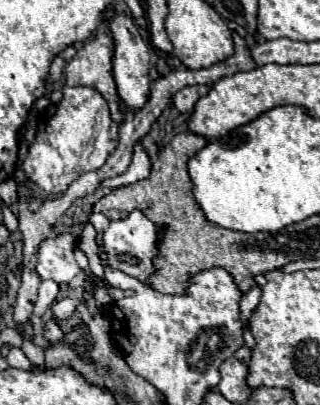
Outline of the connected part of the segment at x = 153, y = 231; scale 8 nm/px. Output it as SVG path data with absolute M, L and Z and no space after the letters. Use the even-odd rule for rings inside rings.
M133 210L127 218L111 220L109 226L103 230L103 246L99 248L101 264L103 264L103 266L117 268L117 270L123 270L123 272L129 274L129 276L133 276L133 278L137 278L137 280L141 280L141 282L147 282L149 276L155 272L153 260L159 256L159 242L161 242L163 230L165 230L165 226L159 226L159 224L151 222L141 210ZM121 252L129 252L129 254L137 256L137 258L139 258L139 264L129 266L129 264L125 264L125 262L119 262L115 256L121 254Z

